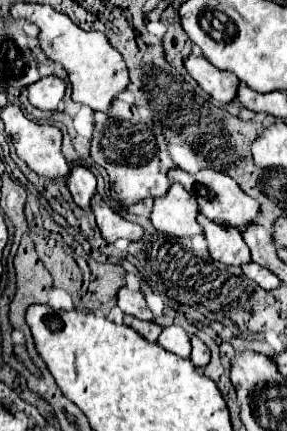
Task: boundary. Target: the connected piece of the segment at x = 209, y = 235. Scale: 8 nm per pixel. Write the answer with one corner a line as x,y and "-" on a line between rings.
201,216
197,218
205,230
205,238
209,242
211,258
227,264
227,266
243,266
251,262
249,248
243,242
241,232
237,230
225,230
223,226
217,226
215,222
209,222
209,218

